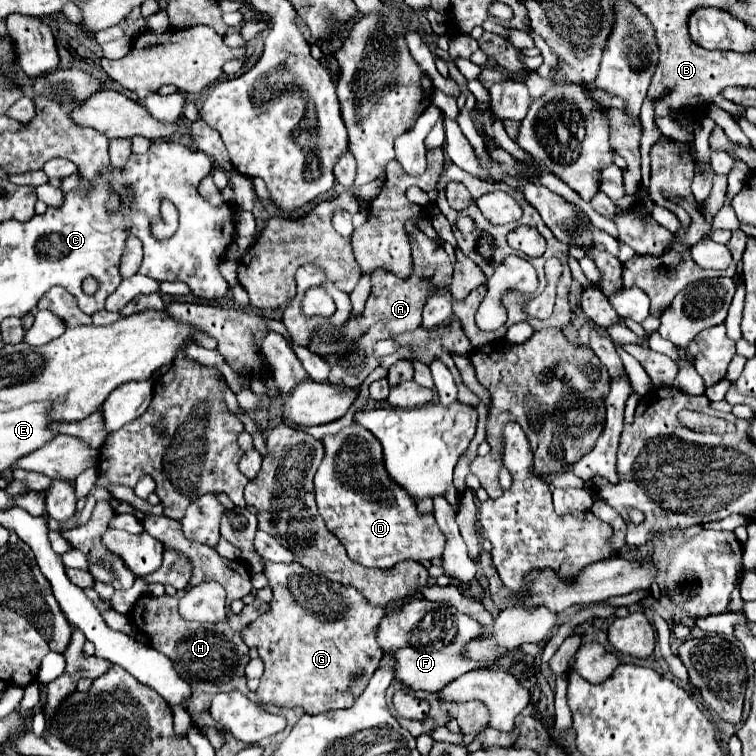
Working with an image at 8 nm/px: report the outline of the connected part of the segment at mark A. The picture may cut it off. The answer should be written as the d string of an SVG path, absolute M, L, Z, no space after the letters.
M407 221L405 225L411 241L413 273L407 279L395 277L391 271L375 269L371 273L371 293L365 303L365 311L349 319L341 329L321 327L319 335L315 335L315 343L309 347L313 353L323 355L331 363L329 383L339 387L357 389L369 377L369 373L379 365L377 359L371 357L371 347L377 339L389 339L391 335L403 331L415 331L421 325L421 313L433 291L451 285L453 263L443 247L433 243L424 233Z

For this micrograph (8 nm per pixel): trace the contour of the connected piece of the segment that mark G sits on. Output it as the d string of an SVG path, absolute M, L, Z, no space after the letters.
M265 559L263 573L273 589L273 601L265 615L251 623L251 627L243 629L243 641L249 647L257 647L259 657L265 663L265 673L255 691L259 701L285 709L303 707L309 715L351 707L351 701L363 691L383 657L375 643L375 627L381 623L385 609L371 607L353 587L331 583L323 575L307 571L297 563L285 565Z

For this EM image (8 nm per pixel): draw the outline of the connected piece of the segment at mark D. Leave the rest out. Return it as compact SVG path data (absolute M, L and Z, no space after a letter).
M353 423L349 427L343 427L335 435L327 435L323 439L323 445L325 445L325 459L315 473L317 507L319 507L321 517L325 519L327 529L347 549L351 561L355 561L363 567L391 569L393 565L407 561L407 559L421 561L421 559L433 559L433 557L443 555L445 539L435 523L435 517L431 513L421 515L417 511L415 499L389 477L389 473L383 465L383 447L371 431Z

